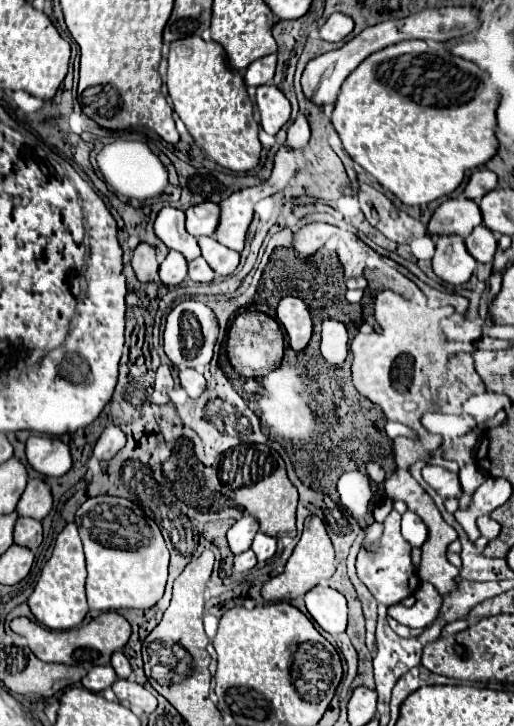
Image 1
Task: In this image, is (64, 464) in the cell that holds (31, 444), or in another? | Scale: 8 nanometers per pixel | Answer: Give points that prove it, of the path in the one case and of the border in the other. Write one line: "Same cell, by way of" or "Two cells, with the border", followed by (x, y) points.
Same cell, by way of (41, 467)

